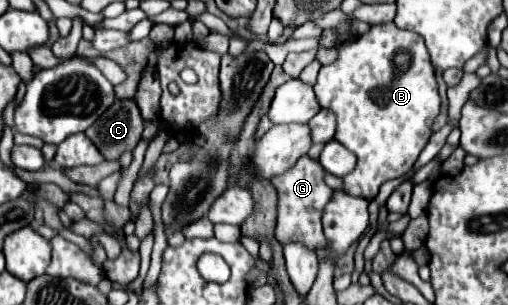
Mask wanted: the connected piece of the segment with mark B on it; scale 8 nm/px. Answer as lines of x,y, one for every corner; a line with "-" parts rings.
393,22
371,26
369,32
357,36
347,46
339,44
337,52
339,56
333,64
321,66
313,90
317,94
321,108
331,110
337,116
335,140
357,156
357,166
353,168
353,172
341,178
343,190
351,196
361,196
361,198
377,196
379,188
387,180
401,178
413,168
421,150
429,142
431,124
437,118
441,106
435,70
429,62
429,54
423,38
415,32
397,28

